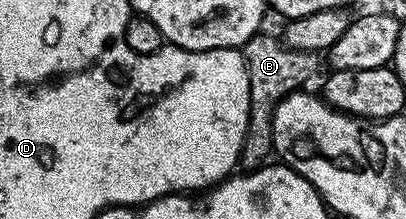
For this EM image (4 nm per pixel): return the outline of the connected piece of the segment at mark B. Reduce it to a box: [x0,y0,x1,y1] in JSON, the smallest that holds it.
[239,30,323,169]

